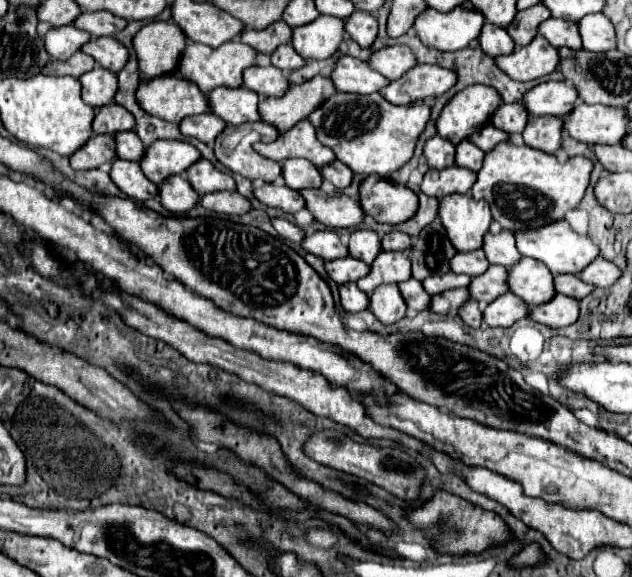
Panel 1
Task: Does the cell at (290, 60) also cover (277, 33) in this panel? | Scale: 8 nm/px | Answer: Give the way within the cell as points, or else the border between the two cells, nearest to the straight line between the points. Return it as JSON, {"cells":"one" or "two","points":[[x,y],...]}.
{"cells":"two","points":[[271,55],[278,49],[278,46],[291,43]]}

